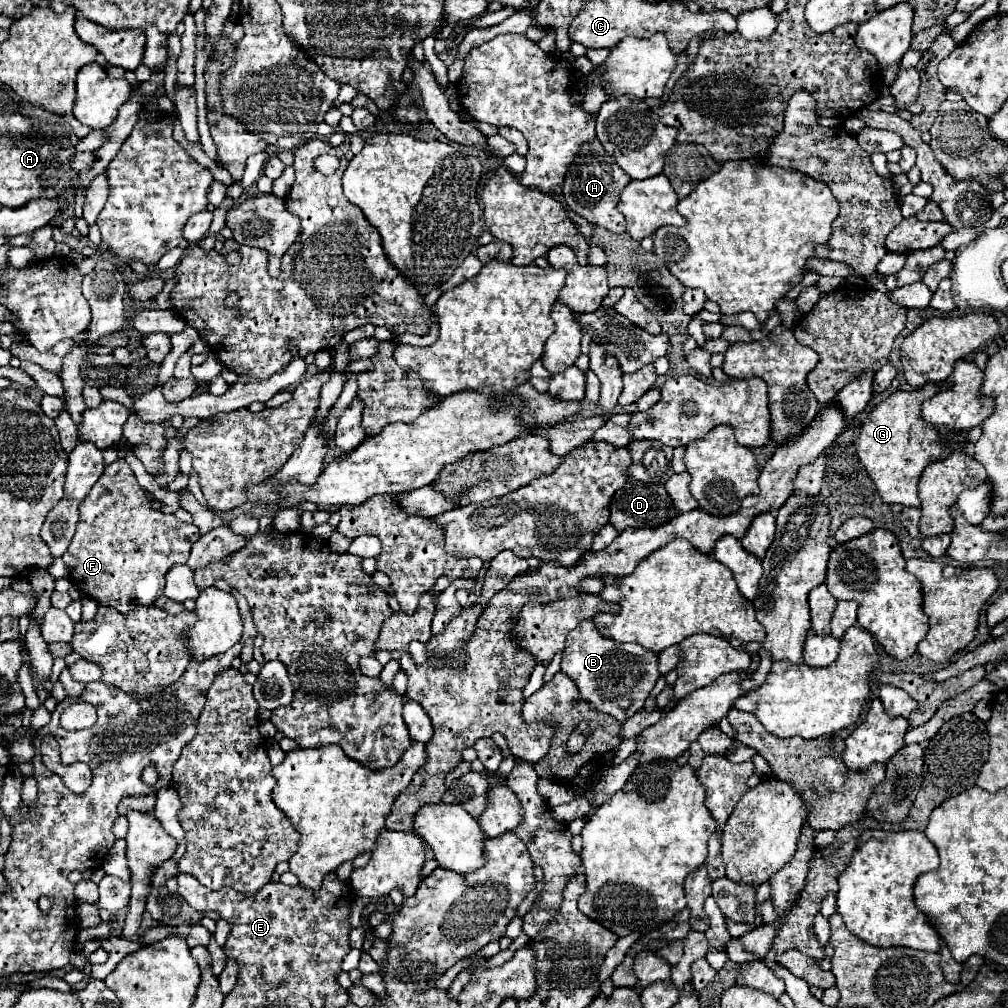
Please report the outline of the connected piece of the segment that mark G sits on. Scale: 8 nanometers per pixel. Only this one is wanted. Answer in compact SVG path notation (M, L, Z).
M928 383L914 391L896 391L888 399L880 401L866 421L860 427L860 433L854 441L856 455L866 467L868 477L874 481L880 497L888 505L906 505L906 507L918 507L918 479L926 465L932 461L938 461L954 451L966 449L966 435L950 430L949 427L940 425L932 427L922 423L920 419L920 405L934 397L936 385Z

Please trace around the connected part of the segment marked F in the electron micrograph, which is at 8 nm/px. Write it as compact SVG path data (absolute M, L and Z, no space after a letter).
M124 459L110 463L98 483L92 487L90 495L82 501L80 521L76 525L76 535L62 555L62 561L68 565L70 583L84 595L94 599L100 607L112 607L122 615L138 607L150 607L164 593L164 577L170 567L186 563L192 545L198 541L198 527L188 525L176 519L176 515L166 515L160 509L152 507L150 491L138 485L136 475Z

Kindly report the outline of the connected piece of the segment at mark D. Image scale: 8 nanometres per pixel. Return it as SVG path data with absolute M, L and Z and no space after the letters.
M626 481L610 501L610 525L618 531L626 527L660 527L676 515L678 509L664 485Z

